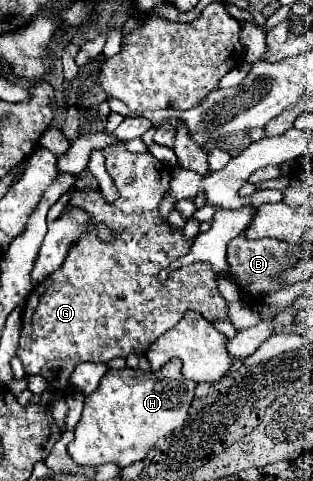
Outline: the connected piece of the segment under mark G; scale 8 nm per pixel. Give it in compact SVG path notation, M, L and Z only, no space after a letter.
M124 142L110 144L102 148L102 152L106 156L106 170L116 182L116 188L120 190L120 198L114 204L106 204L100 190L78 190L78 194L74 194L74 200L70 200L70 204L86 208L94 218L94 222L106 222L108 226L114 226L114 230L122 230L122 238L118 238L118 242L108 244L98 242L98 238L94 236L82 238L82 242L74 244L64 264L50 274L52 282L42 282L34 286L24 308L20 346L16 352L16 356L24 364L26 374L44 376L50 388L62 394L68 394L72 390L70 374L78 362L86 360L108 362L118 356L126 358L128 354L142 354L156 338L160 338L166 330L178 324L184 312L188 310L200 312L210 322L228 320L226 318L228 302L220 296L216 288L216 276L210 270L210 266L190 264L180 270L174 270L166 282L156 280L158 272L168 264L172 264L178 256L184 256L192 242L182 236L182 230L172 232L168 222L164 222L158 212L158 204L170 182L170 168L158 162L150 152L142 154L128 152Z

